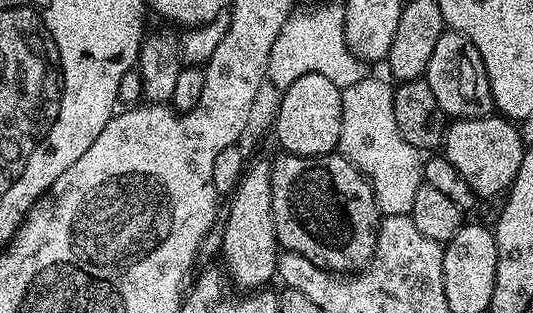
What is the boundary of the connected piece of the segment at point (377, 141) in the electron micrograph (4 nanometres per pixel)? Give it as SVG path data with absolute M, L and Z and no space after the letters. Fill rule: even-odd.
M366 74L359 82L355 82L355 86L341 89L342 126L337 148L340 155L350 160L369 180L382 217L408 216L405 208L412 210L409 204L414 205L415 194L423 183L417 178L417 162L423 156L421 152L413 156L417 148L400 133L393 101L395 88L388 79L385 80Z

